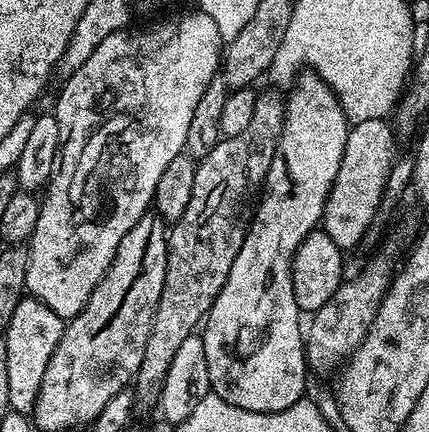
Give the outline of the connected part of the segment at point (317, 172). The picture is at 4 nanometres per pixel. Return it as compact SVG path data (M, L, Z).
M305 70L296 77L297 89L290 94L289 100L284 101L285 125L281 131L281 137L277 140L275 158L269 167L269 173L265 175L263 191L259 196L259 203L256 205L252 215L249 230L245 236L242 249L235 258L235 266L231 266L231 274L228 274L226 284L215 298L208 315L203 321L203 331L200 333L203 338L203 354L207 354L207 374L211 385L212 395L223 398L231 406L251 410L252 412L282 412L287 410L295 402L299 402L306 395L305 376L307 377L307 361L305 358L305 336L303 335L303 313L300 306L295 302L295 290L293 289L293 259L299 250L299 246L309 234L322 223L325 215L325 203L329 197L331 186L339 174L339 162L343 162L344 146L347 144L347 136L351 127L351 121L345 116L343 106L339 98L331 90L331 86L322 76L312 70Z

